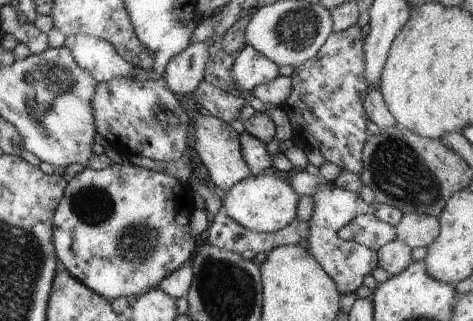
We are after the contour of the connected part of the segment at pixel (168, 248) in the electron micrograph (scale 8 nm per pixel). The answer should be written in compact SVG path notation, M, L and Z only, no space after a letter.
M127 160L102 170L85 167L68 179L64 196L54 212L52 236L57 259L70 276L106 300L139 297L158 287L160 280L184 266L198 252L201 240L190 234L190 215L195 209L193 194L188 183Z

